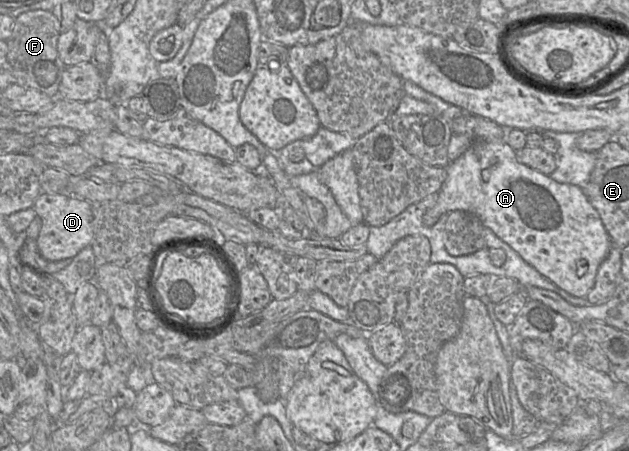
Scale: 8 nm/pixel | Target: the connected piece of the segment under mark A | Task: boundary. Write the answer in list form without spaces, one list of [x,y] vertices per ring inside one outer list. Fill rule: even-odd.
[[[473,142],[472,145],[456,160],[450,162],[446,167],[446,178],[437,193],[436,204],[429,208],[423,216],[425,226],[433,226],[446,212],[464,211],[477,216],[482,224],[491,229],[496,236],[515,250],[528,264],[534,267],[541,275],[550,280],[560,289],[575,297],[586,297],[595,284],[599,265],[606,258],[612,241],[602,223],[599,213],[592,206],[583,189],[575,185],[562,184],[553,180],[549,175],[540,173],[522,163],[517,159],[517,154],[506,142]]]

